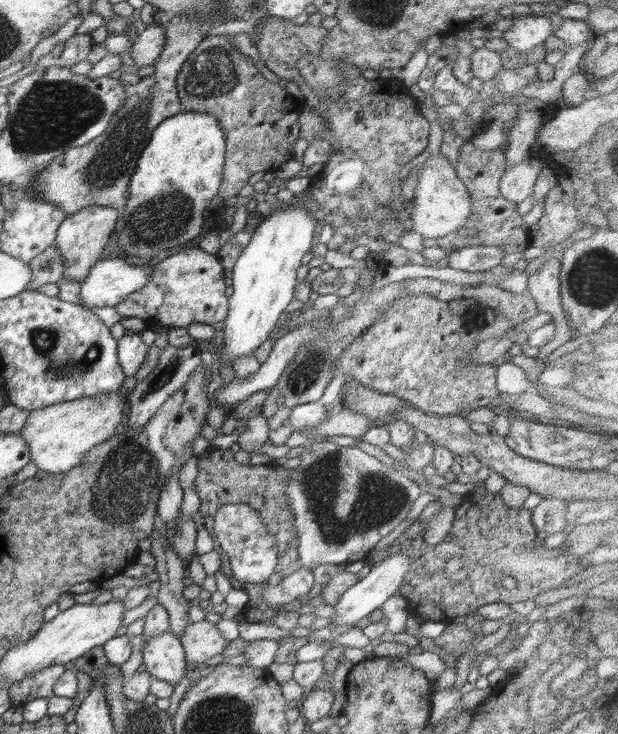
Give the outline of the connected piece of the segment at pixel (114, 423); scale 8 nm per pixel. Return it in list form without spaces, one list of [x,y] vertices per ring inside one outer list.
[[[124,391],[61,402],[30,411],[19,436],[28,446],[31,462],[39,470],[52,474],[65,473],[78,466],[86,454],[123,428],[127,408],[127,392]]]

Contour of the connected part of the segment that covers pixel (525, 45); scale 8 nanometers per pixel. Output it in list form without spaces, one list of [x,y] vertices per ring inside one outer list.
[[[528,15],[515,18],[512,26],[502,33],[502,38],[520,52],[532,51],[552,36],[550,16]]]

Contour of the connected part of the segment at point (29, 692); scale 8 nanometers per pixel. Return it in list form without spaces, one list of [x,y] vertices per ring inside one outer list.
[[[53,665],[29,675],[21,682],[13,683],[9,688],[10,701],[13,706],[24,707],[35,699],[48,699],[54,695],[56,682],[65,674],[62,665]]]

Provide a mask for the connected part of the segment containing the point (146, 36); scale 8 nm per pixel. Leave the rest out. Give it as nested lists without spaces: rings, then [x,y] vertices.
[[[151,24],[138,34],[130,50],[131,59],[135,62],[135,68],[150,66],[156,63],[160,53],[164,51],[166,43],[166,30],[163,25]]]

